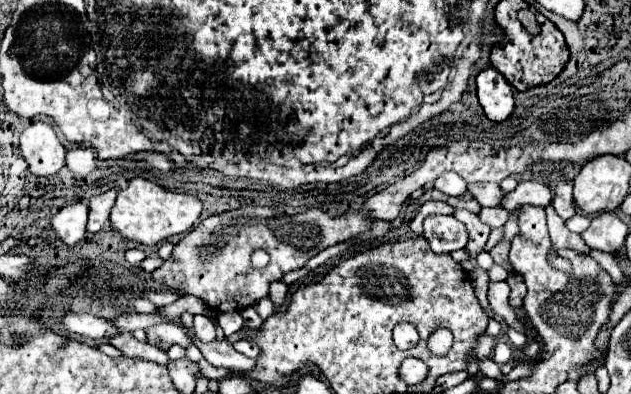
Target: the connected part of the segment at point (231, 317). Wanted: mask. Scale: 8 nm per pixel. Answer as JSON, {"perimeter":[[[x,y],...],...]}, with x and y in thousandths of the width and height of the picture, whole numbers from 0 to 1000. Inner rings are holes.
{"perimeter":[[[379,789],[347,794],[347,799],[344,799],[344,820],[347,820],[347,830],[353,835],[357,855],[363,855],[366,845],[372,845],[372,840],[379,840],[379,835],[385,830],[385,805],[382,805]]]}

